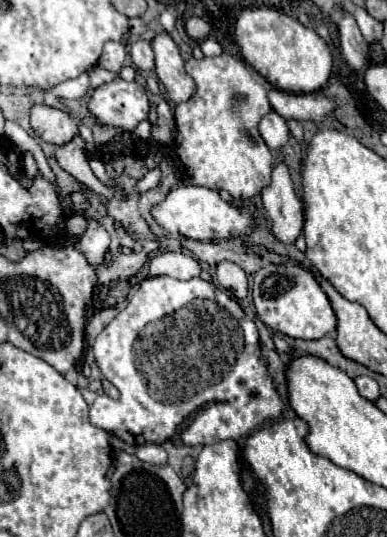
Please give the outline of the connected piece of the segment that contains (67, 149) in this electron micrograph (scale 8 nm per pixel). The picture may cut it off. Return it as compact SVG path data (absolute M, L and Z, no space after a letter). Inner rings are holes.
M77 135L77 137L73 137L69 143L57 147L55 157L57 157L59 165L61 165L67 173L71 173L77 181L85 183L89 189L101 193L101 195L107 197L107 199L115 197L117 193L115 193L115 191L109 191L109 189L93 175L93 171L89 166L87 158L83 155L83 147L85 147L85 141L83 141L81 135Z

